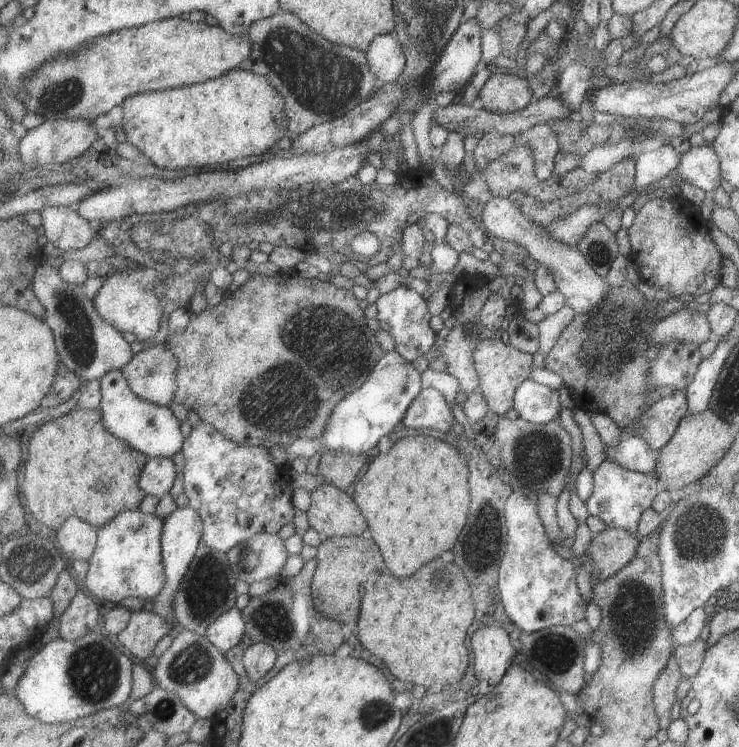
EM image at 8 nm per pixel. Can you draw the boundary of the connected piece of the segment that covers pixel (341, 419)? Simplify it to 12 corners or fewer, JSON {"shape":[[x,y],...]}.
{"shape":[[395,350],[341,400],[320,455],[373,455],[424,388]]}

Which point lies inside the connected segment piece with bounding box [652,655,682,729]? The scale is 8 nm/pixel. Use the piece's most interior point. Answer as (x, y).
(663, 691)

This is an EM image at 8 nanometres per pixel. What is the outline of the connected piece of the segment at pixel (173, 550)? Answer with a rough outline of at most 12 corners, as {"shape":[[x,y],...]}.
{"shape":[[191,506],[164,522],[167,582],[146,608],[173,627],[177,592],[202,548],[205,522]]}

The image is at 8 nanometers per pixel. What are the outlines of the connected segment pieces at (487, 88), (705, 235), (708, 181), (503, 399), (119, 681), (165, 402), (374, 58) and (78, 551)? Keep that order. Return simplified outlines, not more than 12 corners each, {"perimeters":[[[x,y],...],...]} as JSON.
{"perimeters":[[[496,73],[477,105],[489,112],[523,109],[532,101],[527,80]],[[648,200],[626,230],[650,288],[720,285],[723,257],[689,201]],[[711,144],[689,148],[675,171],[704,192],[720,186]],[[480,340],[472,360],[480,396],[498,417],[513,407],[532,355]],[[107,636],[38,647],[13,691],[51,725],[128,703]],[[165,342],[122,369],[137,396],[176,400],[180,361]],[[395,33],[376,36],[367,52],[384,83],[402,78],[407,58]],[[78,517],[57,532],[57,546],[69,562],[89,561],[99,527]]]}

